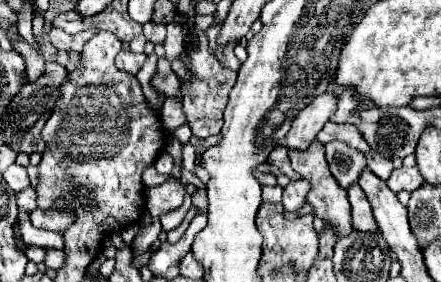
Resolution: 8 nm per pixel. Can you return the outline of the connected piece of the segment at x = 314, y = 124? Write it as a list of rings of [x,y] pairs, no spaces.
[[[329,89],[325,95],[315,97],[315,101],[293,119],[289,133],[277,141],[277,147],[297,149],[297,151],[307,149],[315,141],[319,129],[323,129],[323,125],[335,113],[335,101],[337,95],[333,89]]]

